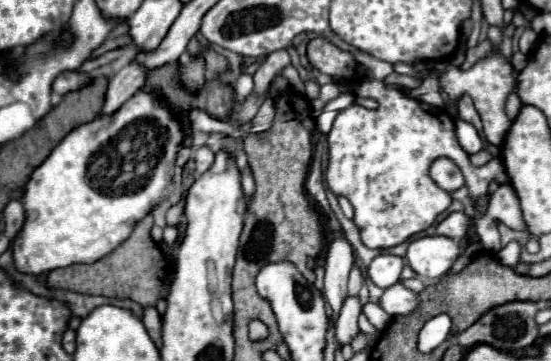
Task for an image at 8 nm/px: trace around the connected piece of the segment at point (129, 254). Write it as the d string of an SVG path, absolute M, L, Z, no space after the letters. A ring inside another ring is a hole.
M146 215L138 225L134 227L132 235L114 249L108 257L90 263L90 265L70 265L64 269L54 269L48 273L46 283L50 287L62 287L72 289L86 295L104 295L104 297L116 297L116 299L132 299L140 303L142 307L156 307L158 299L166 299L170 291L170 281L166 281L168 275L172 275L166 267L166 259L160 251L160 247L150 237L152 227L152 215Z

